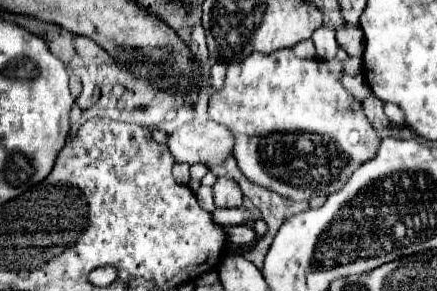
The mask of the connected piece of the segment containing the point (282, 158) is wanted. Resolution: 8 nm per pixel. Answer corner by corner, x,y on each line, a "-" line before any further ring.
292,49
274,55
250,55
246,63
232,63
226,73
224,87
210,97
208,117
226,125
234,135
232,155
240,171
260,187
272,189
282,197
304,201
316,195
332,195
346,179
380,147
380,137
372,129
362,111
348,113
346,103
356,101
338,81
342,63
338,59
298,59

